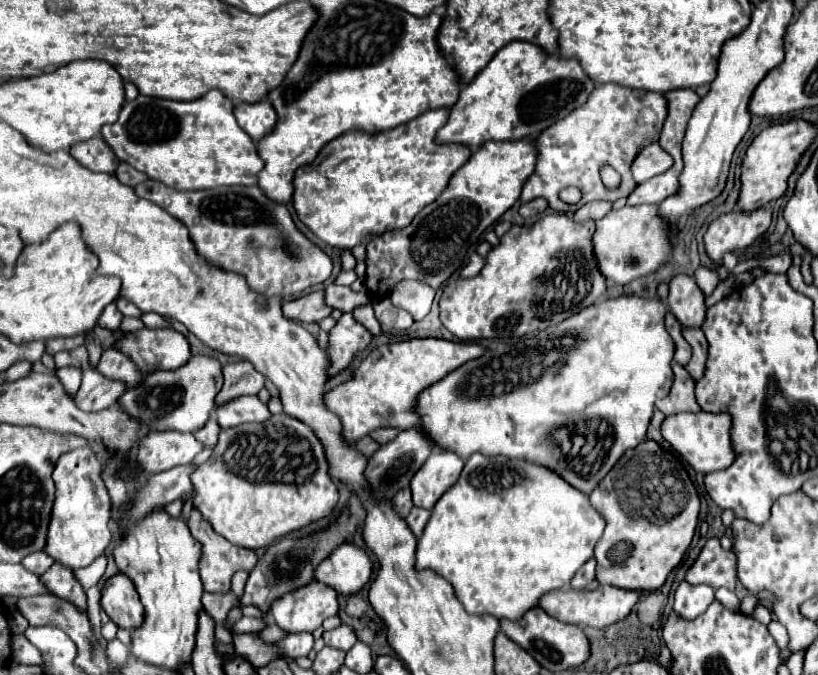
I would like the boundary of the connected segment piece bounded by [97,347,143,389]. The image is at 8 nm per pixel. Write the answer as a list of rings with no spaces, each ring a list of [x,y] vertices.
[[[109,347],[103,351],[97,371],[109,379],[123,381],[127,385],[127,389],[131,389],[133,385],[139,385],[143,379],[137,365],[133,365],[133,361],[125,353],[121,353],[117,347]]]

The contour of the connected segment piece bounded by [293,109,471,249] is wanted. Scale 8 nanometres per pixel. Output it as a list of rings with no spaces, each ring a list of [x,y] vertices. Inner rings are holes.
[[[433,109],[425,113],[425,117],[417,117],[399,125],[397,129],[389,129],[385,133],[365,135],[365,133],[345,133],[333,139],[313,163],[297,169],[293,185],[293,207],[301,223],[311,229],[321,241],[335,249],[353,249],[355,245],[365,245],[373,237],[407,227],[413,217],[431,201],[435,201],[441,191],[447,187],[451,175],[469,159],[471,151],[461,145],[437,145],[435,133],[445,125],[449,117],[449,109]]]

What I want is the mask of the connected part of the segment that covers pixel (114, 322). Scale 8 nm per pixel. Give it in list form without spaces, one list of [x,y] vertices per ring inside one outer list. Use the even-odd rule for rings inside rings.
[[[113,303],[113,305],[107,305],[107,307],[105,307],[105,313],[101,313],[99,325],[101,325],[103,329],[115,331],[115,329],[119,329],[121,319],[123,319],[123,315],[117,311],[117,307],[115,307],[115,303]]]

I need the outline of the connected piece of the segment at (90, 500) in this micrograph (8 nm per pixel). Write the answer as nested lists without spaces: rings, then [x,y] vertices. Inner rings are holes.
[[[89,447],[63,453],[53,471],[57,497],[53,505],[45,551],[57,563],[73,571],[93,563],[111,541],[111,529],[109,529],[111,499],[101,479],[101,473],[103,473],[103,465]]]

